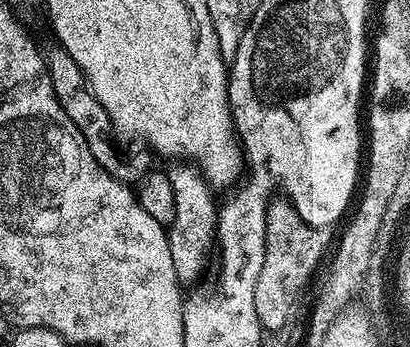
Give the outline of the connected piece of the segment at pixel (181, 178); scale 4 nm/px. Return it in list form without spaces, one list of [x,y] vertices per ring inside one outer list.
[[[178,163],[166,172],[173,185],[173,201],[176,212],[167,228],[169,253],[172,254],[174,272],[180,281],[187,283],[191,269],[201,268],[207,257],[209,247],[214,246],[218,230],[218,204],[213,199],[213,189],[201,169],[193,163]]]

